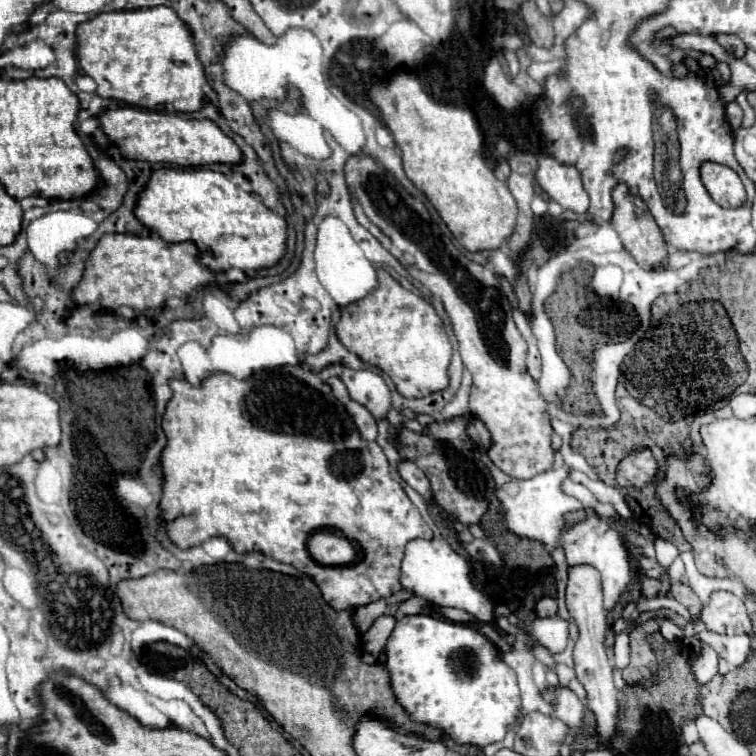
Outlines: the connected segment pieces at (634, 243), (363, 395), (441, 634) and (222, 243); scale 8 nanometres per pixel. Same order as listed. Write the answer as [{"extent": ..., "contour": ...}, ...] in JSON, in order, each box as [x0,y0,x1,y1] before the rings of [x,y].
[{"extent":[611,185,669,269],"contour":[[[617,185],[615,191],[613,191],[613,199],[615,199],[615,213],[613,213],[613,219],[611,219],[611,225],[615,227],[615,231],[619,233],[625,249],[635,257],[635,261],[643,267],[643,269],[661,269],[665,263],[667,263],[667,257],[669,257],[669,251],[667,251],[667,243],[663,239],[663,233],[661,229],[657,227],[655,219],[651,217],[651,213],[647,211],[645,203],[631,195],[629,189],[625,185]]]},{"extent":[341,367,391,417],"contour":[[[343,367],[341,379],[351,395],[353,401],[361,403],[363,407],[367,407],[367,411],[371,411],[373,417],[385,417],[387,411],[391,409],[391,395],[389,395],[389,387],[385,385],[385,381],[371,373],[371,371],[355,371],[351,367]]]},{"extent":[385,615,521,747],"contour":[[[431,615],[405,617],[397,621],[391,637],[387,639],[385,655],[393,693],[411,719],[439,727],[457,743],[471,743],[477,747],[503,739],[509,725],[515,723],[521,707],[515,673],[501,661],[499,649],[477,629]]]},{"extent":[137,169,285,271],"contour":[[[157,169],[153,171],[153,179],[149,179],[149,187],[145,187],[145,195],[141,195],[141,203],[137,203],[137,219],[155,235],[169,243],[193,241],[199,249],[199,263],[209,267],[211,271],[227,271],[237,267],[241,271],[257,271],[263,267],[275,265],[285,253],[285,221],[269,211],[257,197],[245,193],[239,185],[229,181],[223,173],[211,169]]]}]

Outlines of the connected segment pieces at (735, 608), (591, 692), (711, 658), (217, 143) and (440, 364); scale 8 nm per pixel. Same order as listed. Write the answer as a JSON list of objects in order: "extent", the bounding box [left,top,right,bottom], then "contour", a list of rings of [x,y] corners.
[{"extent":[699,591,751,635],"contour":[[[715,591],[709,597],[709,603],[701,609],[699,621],[705,629],[725,635],[751,633],[751,621],[745,611],[743,599],[727,591]]]},{"extent":[567,565,619,741],"contour":[[[579,565],[569,569],[569,583],[567,583],[567,609],[571,613],[571,621],[579,627],[579,639],[575,643],[573,659],[575,659],[575,671],[577,679],[587,691],[587,705],[597,717],[597,731],[601,741],[609,741],[615,735],[615,723],[617,723],[617,701],[619,691],[613,685],[611,675],[611,663],[605,655],[605,631],[607,631],[607,617],[603,607],[603,595],[601,595],[601,581],[599,573],[593,567]]]},{"extent":[687,647,719,685],"contour":[[[705,647],[701,653],[699,653],[699,657],[695,657],[695,661],[693,661],[693,665],[691,665],[689,657],[687,656],[687,661],[689,661],[689,669],[693,669],[693,673],[691,670],[691,675],[695,675],[695,679],[697,679],[697,683],[699,685],[705,685],[705,683],[709,683],[715,675],[717,675],[717,663],[719,663],[719,657],[717,657],[717,653],[715,653],[715,649],[711,649],[711,647]]]},{"extent":[99,107,241,167],"contour":[[[119,107],[101,113],[99,127],[119,145],[125,159],[145,159],[149,163],[171,163],[179,167],[201,167],[211,163],[235,165],[241,161],[237,145],[209,119],[183,119],[179,115],[143,111],[137,107]]]},{"extent":[335,269,451,397],"contour":[[[377,269],[379,285],[365,299],[341,309],[335,325],[339,341],[365,363],[379,367],[391,377],[395,389],[405,397],[425,397],[447,387],[447,365],[451,343],[443,331],[443,321],[433,305],[423,297],[403,289],[385,269]]]}]

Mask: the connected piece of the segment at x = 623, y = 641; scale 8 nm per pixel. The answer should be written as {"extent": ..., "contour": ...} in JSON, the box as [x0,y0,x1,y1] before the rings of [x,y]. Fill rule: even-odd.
{"extent":[613,633,630,669],"contour":[[[628,633],[616,634],[613,645],[615,666],[618,669],[625,668],[630,662],[630,637]]]}

